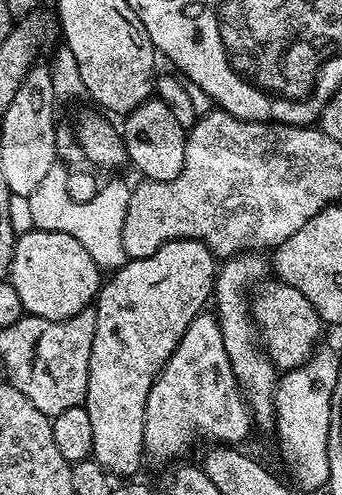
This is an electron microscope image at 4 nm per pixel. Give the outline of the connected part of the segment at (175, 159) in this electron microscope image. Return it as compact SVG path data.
M150 97L140 103L133 111L124 116L125 148L129 154L129 163L137 166L142 171L146 180L154 183L166 183L179 173L185 164L185 140L187 138L186 128L175 121L171 109L163 105L163 101L156 97Z

